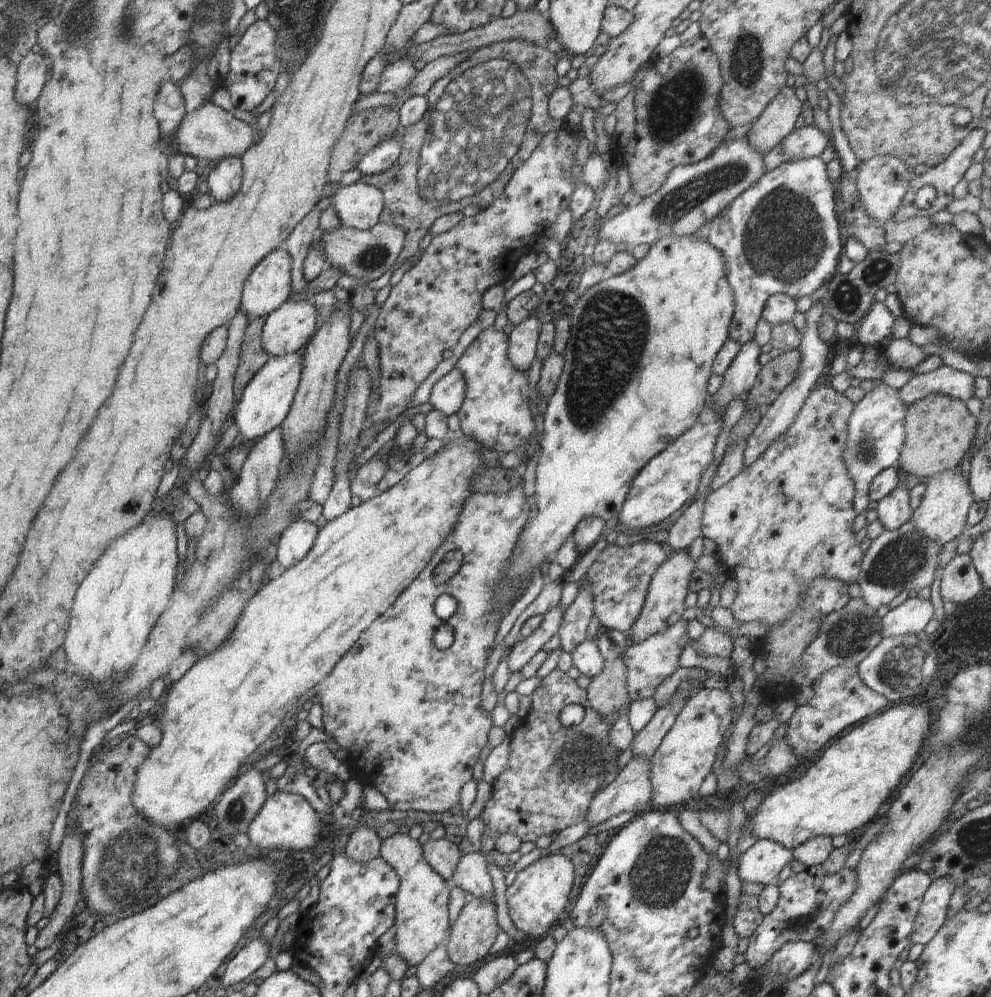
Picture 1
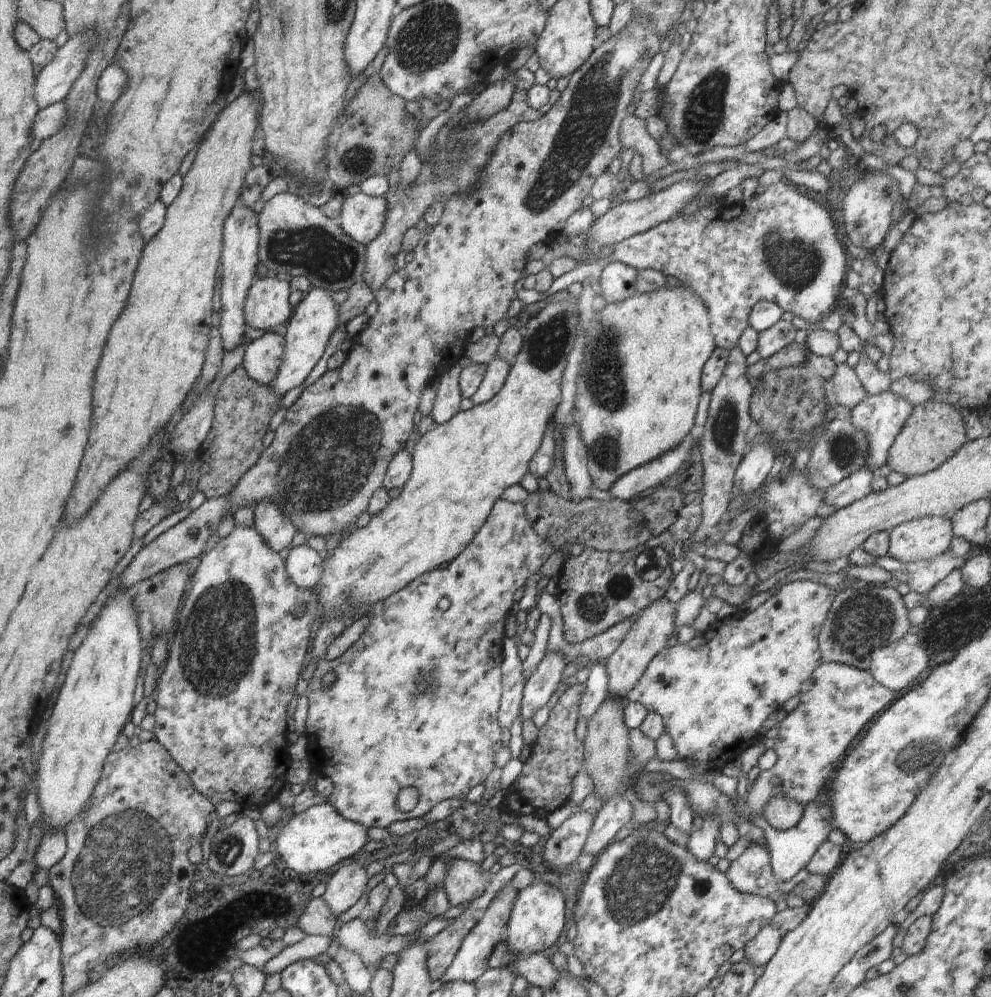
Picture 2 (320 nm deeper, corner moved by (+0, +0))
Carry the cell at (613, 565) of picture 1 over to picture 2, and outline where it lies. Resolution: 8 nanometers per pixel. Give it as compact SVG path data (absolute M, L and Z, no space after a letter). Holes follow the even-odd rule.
M666 529L643 545L626 552L597 551L586 547L580 555L567 558L556 576L557 588L554 593L560 603L565 640L574 644L591 639L628 617L640 615L654 601L664 598L674 579L670 563L674 546L676 540ZM654 546L664 548L669 562L658 578L645 581L636 572L635 560L641 552Z

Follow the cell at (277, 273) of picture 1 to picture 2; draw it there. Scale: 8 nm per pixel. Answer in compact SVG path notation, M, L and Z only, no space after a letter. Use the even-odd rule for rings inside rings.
M272 275L255 279L248 289L244 303L245 321L256 330L272 331L286 324L292 316L294 306L290 305L292 290L285 281Z

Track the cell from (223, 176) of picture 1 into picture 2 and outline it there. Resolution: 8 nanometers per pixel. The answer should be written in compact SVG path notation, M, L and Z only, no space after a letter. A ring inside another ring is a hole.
M238 198L223 224L223 247L220 260L223 277L221 282L221 310L219 312L220 324L218 330L222 337L221 345L226 353L236 350L245 338L247 322L245 321L244 303L246 302L248 289L256 279L256 268L259 263L259 238L257 214L252 208L242 204L241 198Z

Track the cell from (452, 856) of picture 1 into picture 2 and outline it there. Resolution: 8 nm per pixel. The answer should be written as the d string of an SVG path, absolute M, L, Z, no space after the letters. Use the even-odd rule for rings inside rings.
M452 859L450 868L448 869L443 882L443 889L446 892L450 906L460 907L468 905L472 900L474 900L474 898L480 898L480 896L484 894L486 888L488 888L488 884L490 884L491 879L491 873L484 870L480 863L473 863L466 859Z

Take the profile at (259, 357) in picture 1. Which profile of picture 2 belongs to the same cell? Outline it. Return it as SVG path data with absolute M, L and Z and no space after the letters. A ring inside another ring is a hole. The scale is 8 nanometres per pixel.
M240 366L236 367L221 382L215 396L214 416L211 429L208 436L202 442L200 450L190 456L200 459L200 478L198 478L197 486L194 490L200 490L205 494L206 499L218 497L229 493L240 477L249 469L252 468L256 461L260 458L265 449L262 437L269 430L270 418L281 408L281 396L278 395L270 385L258 384L251 376Z

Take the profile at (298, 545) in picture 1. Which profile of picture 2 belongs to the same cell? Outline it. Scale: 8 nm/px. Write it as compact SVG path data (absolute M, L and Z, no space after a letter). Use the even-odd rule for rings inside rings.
M303 544L291 549L285 559L285 567L296 586L311 591L320 580L323 559L322 554L317 553L308 544Z

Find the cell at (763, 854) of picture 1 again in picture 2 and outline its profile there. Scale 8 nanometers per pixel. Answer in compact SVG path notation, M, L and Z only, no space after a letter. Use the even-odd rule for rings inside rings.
M761 842L751 845L730 863L725 872L732 886L740 892L761 897L780 891L788 895L789 892L794 891L792 884L776 880L766 845Z

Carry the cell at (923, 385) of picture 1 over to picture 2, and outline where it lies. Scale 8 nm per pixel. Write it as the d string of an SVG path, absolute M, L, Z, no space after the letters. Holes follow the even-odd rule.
M890 391L874 396L867 395L863 401L858 403L858 406L851 410L852 426L857 431L861 431L867 440L867 455L864 467L871 471L878 471L882 465L886 464L889 448L912 411L912 404Z

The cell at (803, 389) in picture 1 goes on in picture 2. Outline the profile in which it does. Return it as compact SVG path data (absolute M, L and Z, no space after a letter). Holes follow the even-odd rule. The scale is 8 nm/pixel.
M768 443L750 447L736 469L734 493L752 493L760 489L774 466L774 451L774 446Z

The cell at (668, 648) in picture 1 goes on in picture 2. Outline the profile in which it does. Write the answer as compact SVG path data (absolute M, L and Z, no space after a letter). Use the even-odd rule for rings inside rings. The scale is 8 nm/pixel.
M793 581L791 583L782 582L775 593L761 606L753 612L737 612L736 616L728 624L717 621L704 634L697 633L691 641L686 643L676 643L672 646L667 646L660 654L657 654L646 667L644 674L638 679L636 686L627 694L626 701L634 701L643 704L649 712L660 714L663 718L665 726L665 733L670 735L674 748L679 757L686 760L687 763L692 763L697 767L705 767L709 771L715 772L722 770L728 762L734 760L740 750L754 745L761 740L759 737L760 728L764 724L764 720L776 712L776 710L783 708L784 702L790 700L792 696L799 693L799 686L810 678L810 675L818 665L821 663L821 654L819 651L818 637L822 630L822 625L826 620L828 610L830 610L832 601L837 595L836 589L831 589L816 581Z

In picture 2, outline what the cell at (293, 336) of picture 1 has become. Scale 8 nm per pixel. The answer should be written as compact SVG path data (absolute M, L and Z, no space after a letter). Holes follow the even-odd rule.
M275 332L249 340L239 364L258 384L270 385L276 378L285 353L284 337Z

